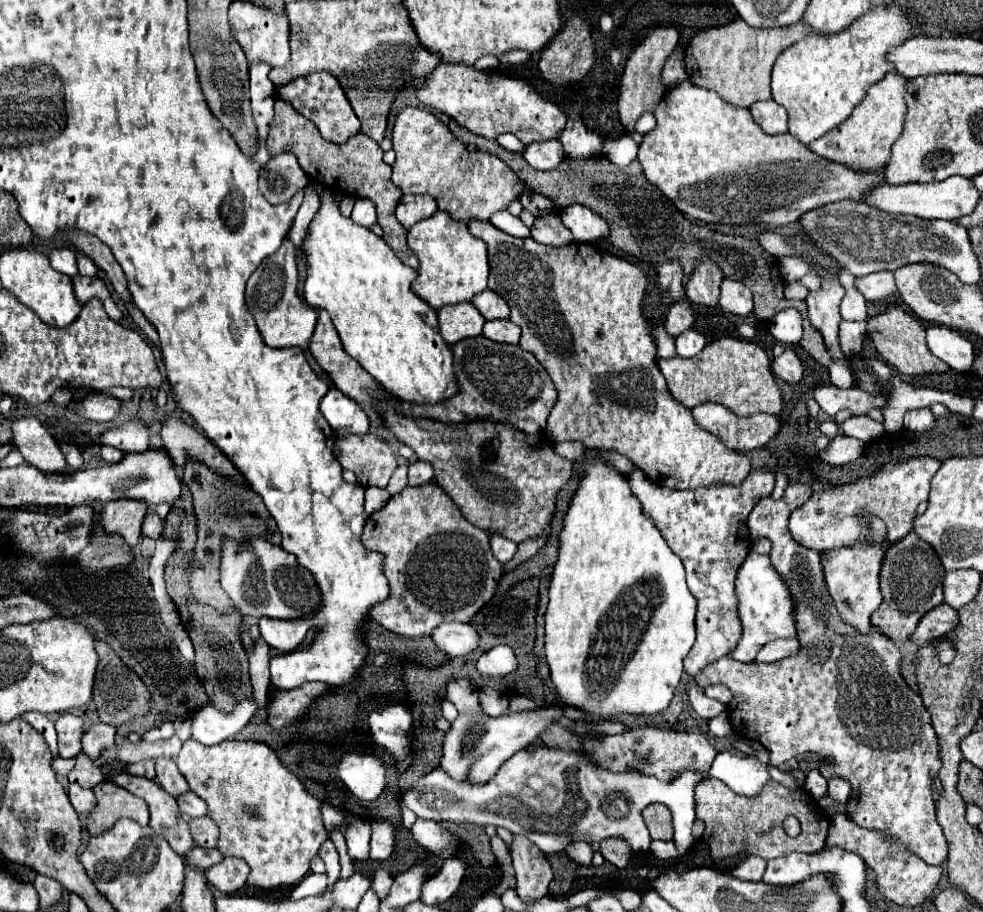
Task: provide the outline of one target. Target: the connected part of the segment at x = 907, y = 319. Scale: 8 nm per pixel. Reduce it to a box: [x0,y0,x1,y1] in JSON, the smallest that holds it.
[867,306,949,376]

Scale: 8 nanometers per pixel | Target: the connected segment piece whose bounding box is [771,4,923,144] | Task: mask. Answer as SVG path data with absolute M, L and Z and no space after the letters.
M881 4L839 34L807 34L783 50L772 69L771 90L773 100L789 114L789 134L811 144L837 128L865 98L865 90L895 70L887 62L887 52L919 34L923 30L909 24L909 14L901 6Z

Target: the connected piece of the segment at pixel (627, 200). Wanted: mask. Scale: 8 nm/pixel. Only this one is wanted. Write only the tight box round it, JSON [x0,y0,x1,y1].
[449,120,793,348]

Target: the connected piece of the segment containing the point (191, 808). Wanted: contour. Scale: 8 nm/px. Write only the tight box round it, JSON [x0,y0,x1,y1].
[177,792,207,818]

